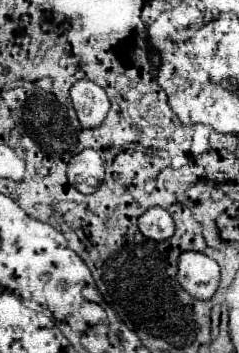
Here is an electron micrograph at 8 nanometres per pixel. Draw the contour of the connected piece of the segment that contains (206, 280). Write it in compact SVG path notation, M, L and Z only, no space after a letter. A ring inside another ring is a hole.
M185 251L181 255L177 281L191 297L201 301L211 299L217 291L219 277L219 265L211 257L197 251Z

